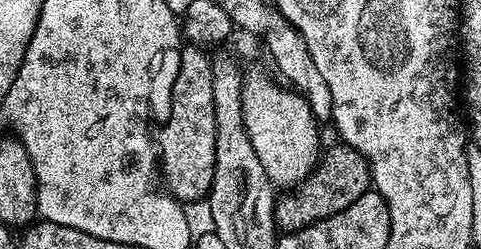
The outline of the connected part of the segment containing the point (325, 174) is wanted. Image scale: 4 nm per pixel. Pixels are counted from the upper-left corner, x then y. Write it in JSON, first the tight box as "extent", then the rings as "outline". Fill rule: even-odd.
{"extent":[274,144,371,233],"outline":[[[337,144],[321,157],[313,173],[301,183],[297,190],[287,191],[275,201],[274,218],[285,233],[294,233],[321,219],[330,218],[346,208],[371,189],[370,163],[355,149],[345,144]]]}

